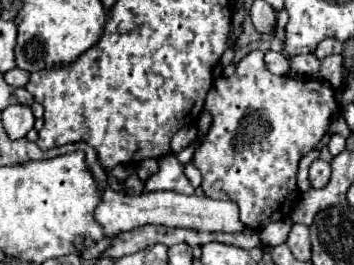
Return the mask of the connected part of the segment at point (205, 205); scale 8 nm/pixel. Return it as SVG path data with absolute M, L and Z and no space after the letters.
M106 188L102 204L96 208L96 220L104 226L106 236L116 236L126 230L140 228L144 224L162 224L170 228L196 228L204 232L238 232L246 230L242 226L238 204L230 200L214 200L206 196L184 196L176 192L144 192L140 196L128 196Z

